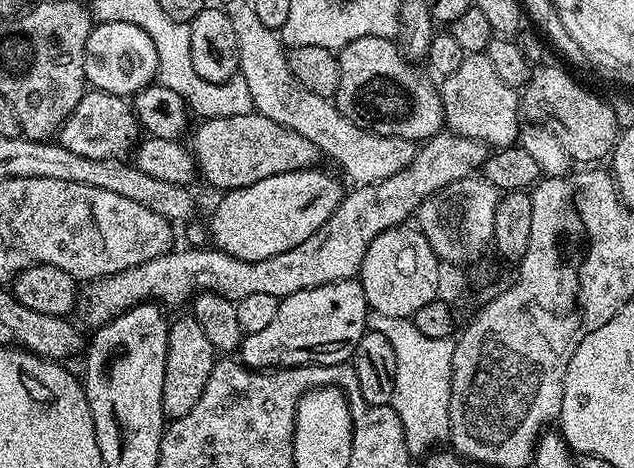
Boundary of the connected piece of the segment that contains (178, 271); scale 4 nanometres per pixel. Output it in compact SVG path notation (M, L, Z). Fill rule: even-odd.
M442 129L418 146L417 156L399 173L378 183L354 186L350 195L349 192L342 194L341 204L331 217L327 217L323 226L311 233L303 245L295 245L295 249L287 249L287 253L279 253L263 261L239 261L239 257L231 257L216 249L171 249L166 255L155 257L143 265L135 265L102 279L88 280L80 288L76 310L81 311L81 319L89 329L96 329L127 309L150 301L166 308L177 307L180 303L188 304L194 295L202 291L234 301L248 297L250 293L271 293L271 297L282 300L286 295L303 289L352 279L360 272L363 257L367 257L367 249L379 233L402 226L408 220L405 218L408 215L410 218L429 196L458 183L460 179L470 178L476 172L473 170L480 163L482 166L486 159L487 151L482 144Z

